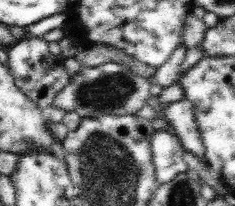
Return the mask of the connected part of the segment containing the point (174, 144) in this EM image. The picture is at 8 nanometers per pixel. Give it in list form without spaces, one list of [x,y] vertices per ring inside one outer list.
[[[156,131],[152,137],[152,159],[156,167],[158,185],[172,181],[176,175],[182,175],[188,171],[188,165],[184,161],[182,145],[176,135],[170,135],[166,131]]]

